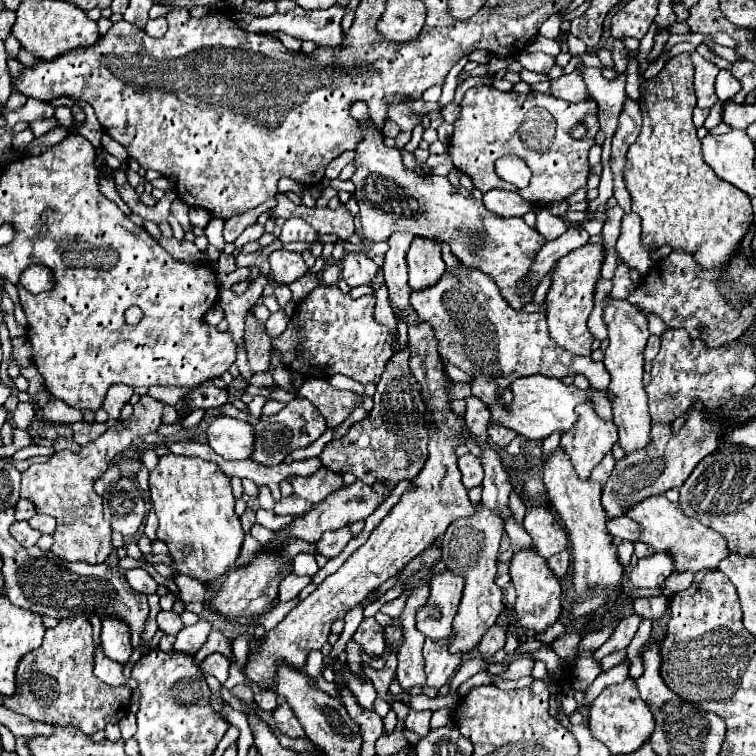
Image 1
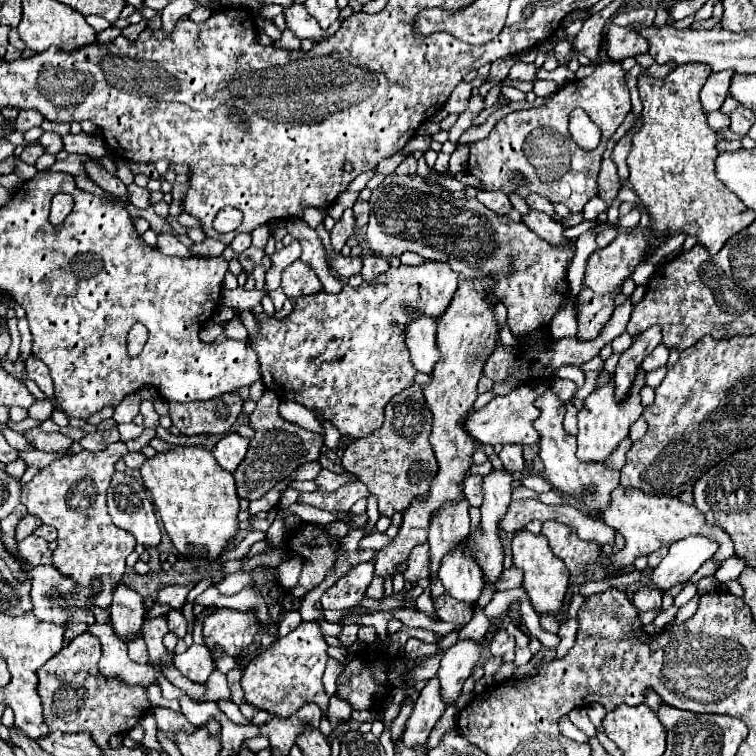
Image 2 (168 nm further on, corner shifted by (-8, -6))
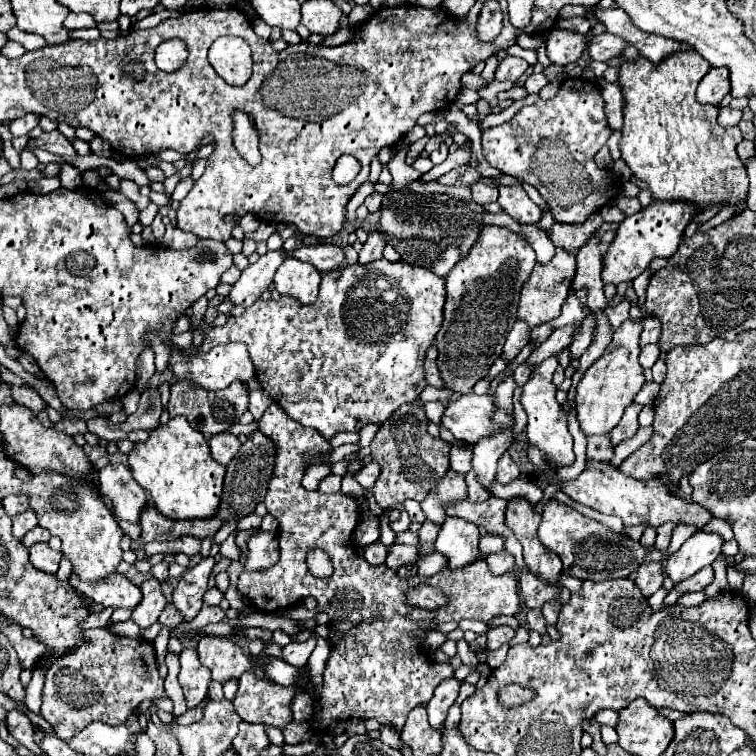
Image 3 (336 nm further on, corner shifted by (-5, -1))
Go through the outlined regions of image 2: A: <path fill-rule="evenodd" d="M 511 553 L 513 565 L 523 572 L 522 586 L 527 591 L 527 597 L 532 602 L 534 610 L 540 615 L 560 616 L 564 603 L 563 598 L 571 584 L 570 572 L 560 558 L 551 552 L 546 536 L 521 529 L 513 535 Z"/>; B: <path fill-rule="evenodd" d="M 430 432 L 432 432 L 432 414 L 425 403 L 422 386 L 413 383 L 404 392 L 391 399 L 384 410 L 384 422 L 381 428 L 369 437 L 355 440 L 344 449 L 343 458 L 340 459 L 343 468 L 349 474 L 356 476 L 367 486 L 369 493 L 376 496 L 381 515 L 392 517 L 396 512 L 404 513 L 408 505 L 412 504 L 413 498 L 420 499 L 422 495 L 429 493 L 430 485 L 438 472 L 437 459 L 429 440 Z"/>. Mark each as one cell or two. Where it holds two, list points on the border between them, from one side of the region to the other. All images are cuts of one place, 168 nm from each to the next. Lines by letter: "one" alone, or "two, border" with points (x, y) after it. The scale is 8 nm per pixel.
A: one
B: one

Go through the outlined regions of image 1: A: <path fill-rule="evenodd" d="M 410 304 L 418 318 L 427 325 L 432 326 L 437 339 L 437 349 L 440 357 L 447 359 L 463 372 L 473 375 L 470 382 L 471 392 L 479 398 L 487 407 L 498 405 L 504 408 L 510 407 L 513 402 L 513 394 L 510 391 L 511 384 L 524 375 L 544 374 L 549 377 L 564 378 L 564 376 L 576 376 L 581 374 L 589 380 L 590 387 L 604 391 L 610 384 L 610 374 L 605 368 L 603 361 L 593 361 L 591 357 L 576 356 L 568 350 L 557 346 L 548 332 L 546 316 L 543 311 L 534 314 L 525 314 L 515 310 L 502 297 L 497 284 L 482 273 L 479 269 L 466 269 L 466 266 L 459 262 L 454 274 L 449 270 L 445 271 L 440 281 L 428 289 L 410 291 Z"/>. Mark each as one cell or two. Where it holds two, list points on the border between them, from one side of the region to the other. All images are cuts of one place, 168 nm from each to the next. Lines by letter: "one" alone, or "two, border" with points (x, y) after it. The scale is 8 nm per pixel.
A: one

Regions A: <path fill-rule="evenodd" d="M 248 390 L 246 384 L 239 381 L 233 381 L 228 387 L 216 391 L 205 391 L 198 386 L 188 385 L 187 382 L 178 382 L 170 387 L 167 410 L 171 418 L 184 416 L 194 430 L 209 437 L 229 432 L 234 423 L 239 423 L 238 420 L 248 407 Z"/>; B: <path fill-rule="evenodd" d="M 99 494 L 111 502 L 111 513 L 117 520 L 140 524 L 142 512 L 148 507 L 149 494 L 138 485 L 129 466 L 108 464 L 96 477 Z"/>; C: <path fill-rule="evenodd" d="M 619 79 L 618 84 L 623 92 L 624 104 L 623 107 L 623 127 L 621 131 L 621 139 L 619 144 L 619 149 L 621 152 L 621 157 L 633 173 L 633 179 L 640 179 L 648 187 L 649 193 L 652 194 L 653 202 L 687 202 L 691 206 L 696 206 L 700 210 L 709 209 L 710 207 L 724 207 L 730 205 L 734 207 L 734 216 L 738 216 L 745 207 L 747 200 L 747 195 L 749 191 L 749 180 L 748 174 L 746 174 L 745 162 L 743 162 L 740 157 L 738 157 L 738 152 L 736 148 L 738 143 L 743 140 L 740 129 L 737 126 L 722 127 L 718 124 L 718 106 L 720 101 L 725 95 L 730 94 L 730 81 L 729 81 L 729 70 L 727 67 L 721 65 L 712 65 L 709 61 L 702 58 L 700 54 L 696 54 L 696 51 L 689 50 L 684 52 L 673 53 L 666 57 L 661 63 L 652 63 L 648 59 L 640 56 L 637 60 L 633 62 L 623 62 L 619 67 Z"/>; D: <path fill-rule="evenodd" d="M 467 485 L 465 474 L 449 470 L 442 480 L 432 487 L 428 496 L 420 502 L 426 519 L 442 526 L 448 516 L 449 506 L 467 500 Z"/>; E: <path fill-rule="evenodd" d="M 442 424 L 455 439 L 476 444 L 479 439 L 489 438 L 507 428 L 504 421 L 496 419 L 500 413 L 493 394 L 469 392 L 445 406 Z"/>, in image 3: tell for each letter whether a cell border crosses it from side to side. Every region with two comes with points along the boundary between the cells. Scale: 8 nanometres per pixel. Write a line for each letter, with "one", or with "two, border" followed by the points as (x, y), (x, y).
A: one
B: one
C: two, border (712, 65), (697, 84), (695, 97), (699, 102), (715, 104), (717, 106)
D: one
E: one

